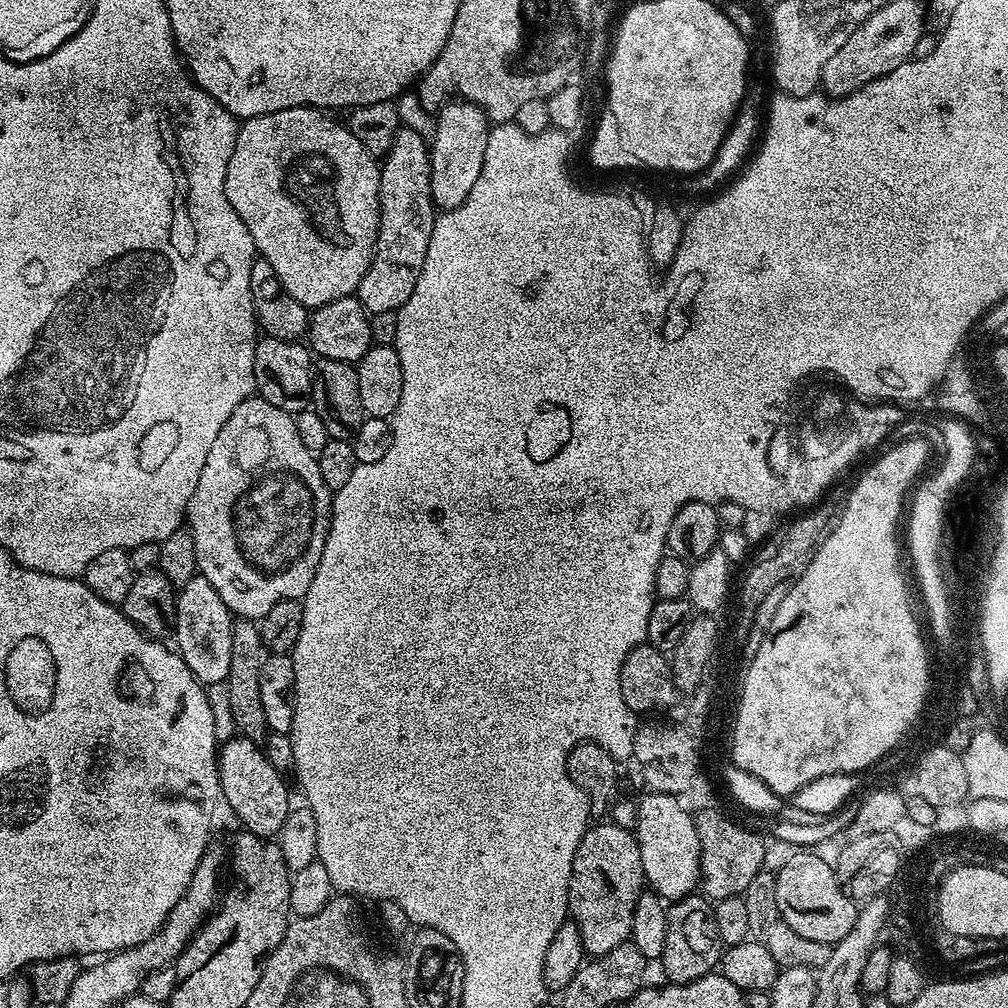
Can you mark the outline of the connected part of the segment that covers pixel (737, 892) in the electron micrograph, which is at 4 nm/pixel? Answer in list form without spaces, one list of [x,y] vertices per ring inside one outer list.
[[[719,807],[702,809],[694,816],[700,843],[700,884],[703,895],[712,902],[731,896],[743,896],[754,876],[766,868],[763,838],[727,820],[720,811]]]

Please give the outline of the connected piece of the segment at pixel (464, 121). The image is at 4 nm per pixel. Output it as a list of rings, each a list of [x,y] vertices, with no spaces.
[[[449,99],[435,113],[436,129],[430,135],[430,152],[434,162],[430,166],[430,190],[437,209],[447,210],[462,206],[482,174],[482,158],[486,158],[486,142],[490,121],[484,110],[468,100]]]

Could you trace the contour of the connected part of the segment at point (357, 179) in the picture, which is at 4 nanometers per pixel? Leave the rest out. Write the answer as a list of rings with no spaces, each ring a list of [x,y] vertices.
[[[311,106],[287,108],[274,114],[252,116],[240,124],[234,154],[226,166],[226,198],[246,222],[257,253],[270,262],[281,289],[290,298],[315,310],[355,293],[376,249],[380,225],[380,164],[350,134],[343,123],[331,120],[327,111]]]

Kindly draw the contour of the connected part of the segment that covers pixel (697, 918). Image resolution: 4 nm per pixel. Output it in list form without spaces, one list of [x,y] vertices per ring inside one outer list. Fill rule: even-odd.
[[[693,894],[669,903],[666,908],[666,946],[658,964],[664,967],[667,979],[673,984],[689,984],[717,971],[722,945],[713,905],[703,895]]]

